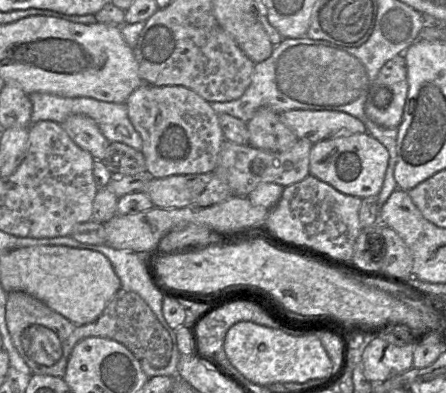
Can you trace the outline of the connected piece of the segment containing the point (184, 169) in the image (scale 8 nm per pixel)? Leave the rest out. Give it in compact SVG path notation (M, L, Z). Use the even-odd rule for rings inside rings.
M143 83L126 101L128 117L142 138L146 172L154 178L213 172L225 138L211 104L182 85Z

